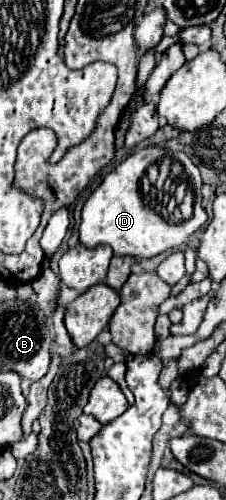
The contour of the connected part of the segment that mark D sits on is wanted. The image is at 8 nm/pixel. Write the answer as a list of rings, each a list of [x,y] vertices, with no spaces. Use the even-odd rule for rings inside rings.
[[[141,148],[135,150],[127,160],[123,160],[115,170],[111,170],[103,182],[97,186],[97,190],[87,198],[81,214],[81,226],[79,226],[79,240],[87,248],[95,248],[99,244],[109,244],[115,252],[115,256],[133,256],[137,260],[141,258],[153,258],[167,250],[177,250],[191,242],[191,236],[207,222],[207,212],[201,206],[199,194],[193,200],[193,214],[191,218],[185,218],[179,224],[171,224],[165,216],[165,202],[151,202],[145,204],[141,194],[141,180],[147,174],[147,168],[165,158],[163,148]]]

